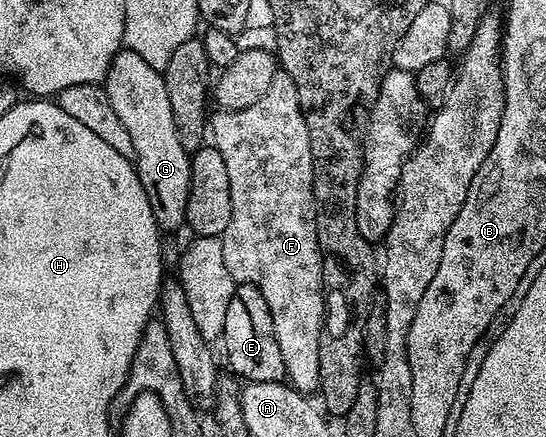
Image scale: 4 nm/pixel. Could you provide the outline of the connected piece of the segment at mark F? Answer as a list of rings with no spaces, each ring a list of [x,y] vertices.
[[[279,70],[272,86],[268,86],[268,94],[264,94],[260,102],[252,102],[252,106],[244,106],[244,110],[235,112],[218,110],[215,113],[215,116],[213,113],[208,120],[208,136],[212,141],[212,147],[220,154],[220,158],[224,158],[224,166],[228,166],[228,186],[232,194],[232,218],[221,235],[224,263],[228,268],[228,274],[234,279],[235,285],[251,284],[256,286],[256,290],[260,290],[260,294],[264,294],[264,302],[268,302],[268,310],[272,314],[272,330],[276,330],[276,342],[280,345],[280,358],[284,358],[286,380],[290,387],[297,392],[317,393],[320,386],[320,334],[326,317],[326,294],[322,291],[322,255],[318,249],[314,217],[314,163],[310,131],[304,122],[300,98],[296,94],[296,82],[292,82],[292,78],[288,78],[286,72]]]

